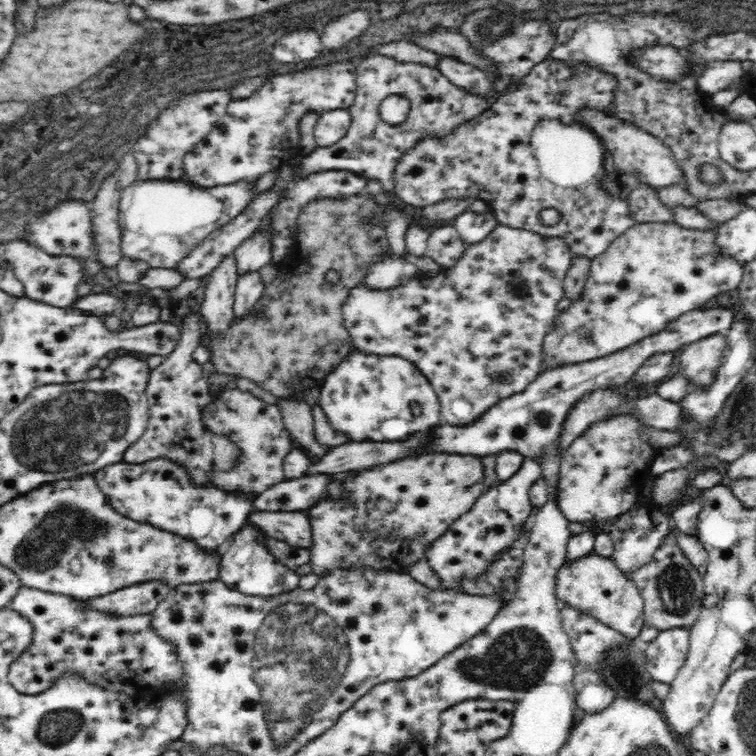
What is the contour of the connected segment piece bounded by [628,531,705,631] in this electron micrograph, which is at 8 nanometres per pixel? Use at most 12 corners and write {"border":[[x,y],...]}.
{"border":[[667,534],[628,578],[645,622],[689,628],[705,598],[703,578]]}

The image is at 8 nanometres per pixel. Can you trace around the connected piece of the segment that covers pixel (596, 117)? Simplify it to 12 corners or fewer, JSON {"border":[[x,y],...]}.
{"border":[[585,107],[576,114],[602,138],[619,172],[655,191],[677,184],[680,166],[662,140]]}

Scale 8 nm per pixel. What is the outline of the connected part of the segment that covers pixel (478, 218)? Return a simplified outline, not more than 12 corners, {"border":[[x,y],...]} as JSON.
{"border":[[468,210],[452,224],[466,244],[484,240],[499,222],[490,210]]}

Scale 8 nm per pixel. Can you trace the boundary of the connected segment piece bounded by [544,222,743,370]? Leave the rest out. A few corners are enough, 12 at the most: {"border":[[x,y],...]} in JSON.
{"border":[[636,223],[591,259],[544,340],[610,356],[721,292],[716,229]]}

